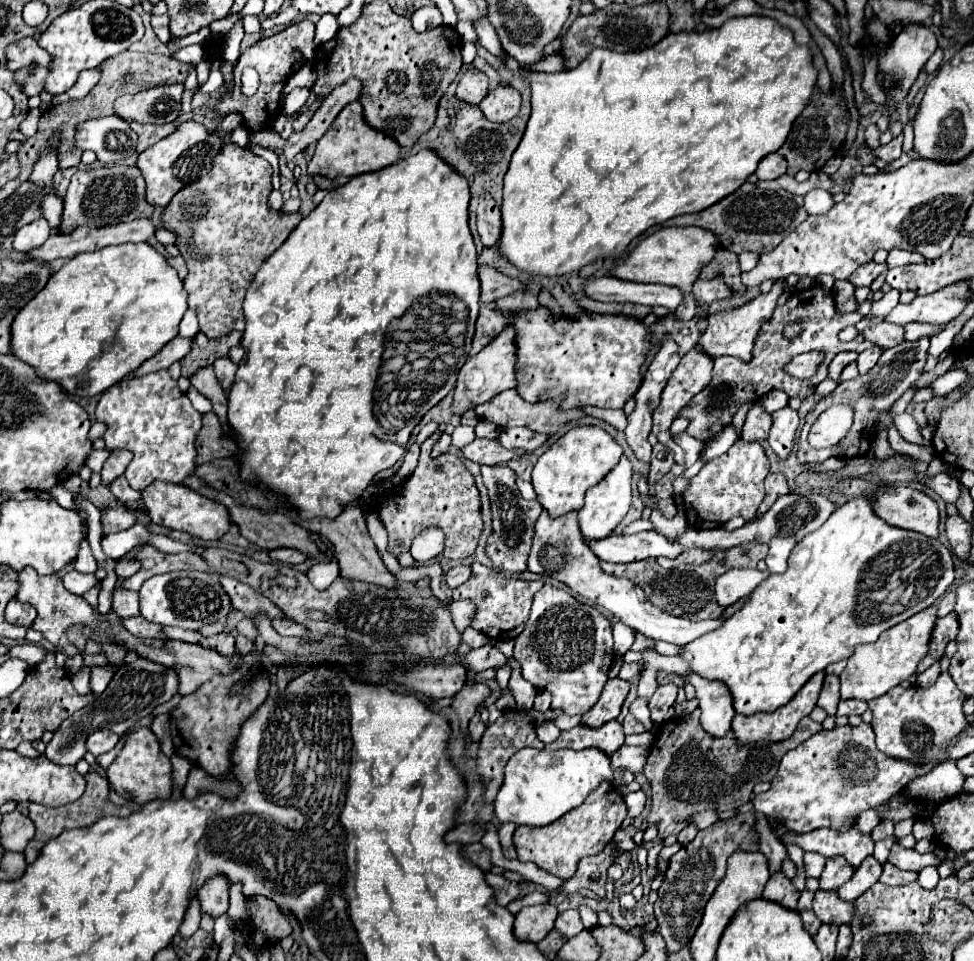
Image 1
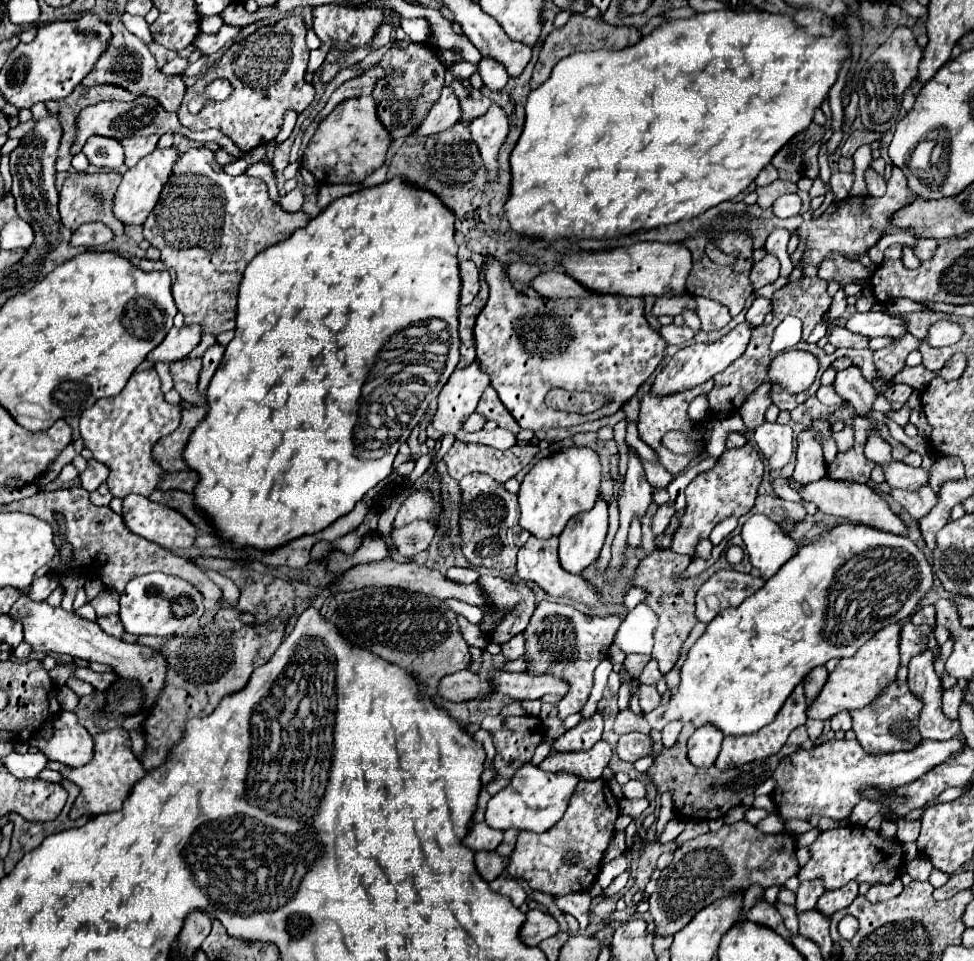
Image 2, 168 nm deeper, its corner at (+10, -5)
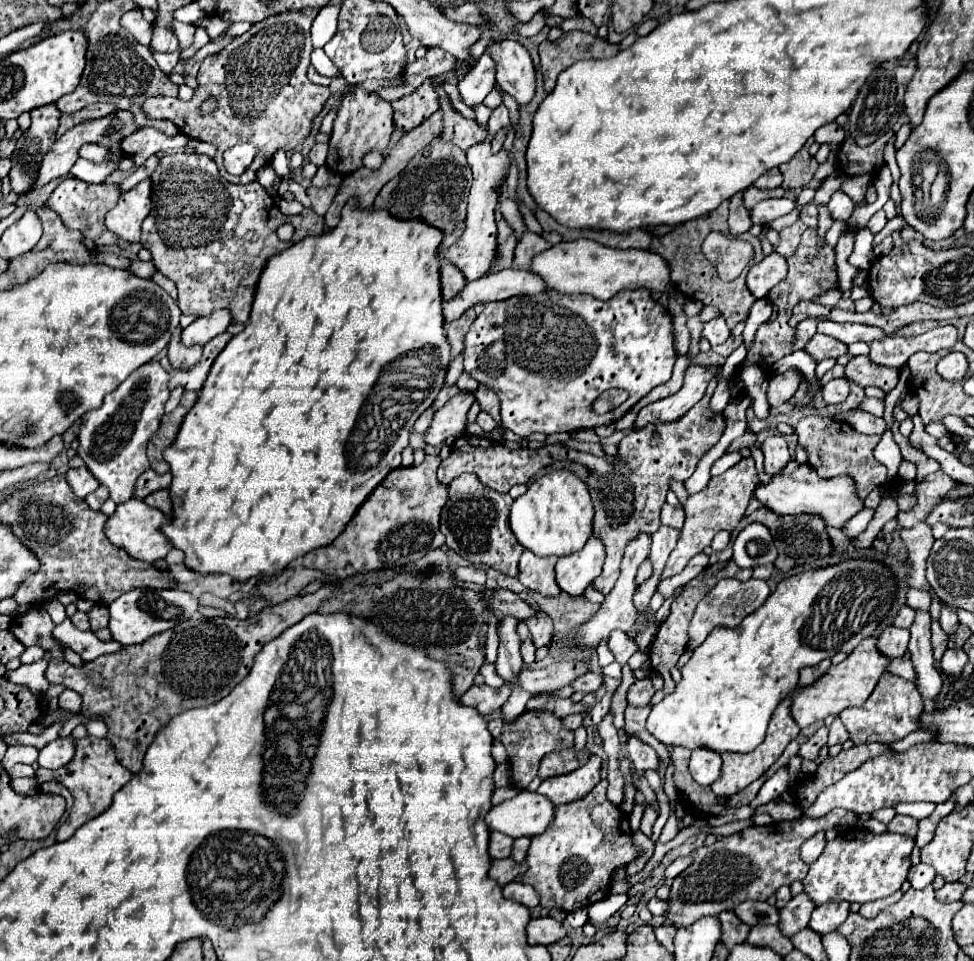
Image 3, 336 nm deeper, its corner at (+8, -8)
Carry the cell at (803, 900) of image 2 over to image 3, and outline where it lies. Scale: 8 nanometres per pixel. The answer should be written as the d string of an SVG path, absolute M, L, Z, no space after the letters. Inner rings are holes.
M804 892L794 896L786 906L782 906L778 910L778 914L780 914L778 928L782 930L784 936L792 938L796 932L800 932L808 926L812 910L814 910L814 902L810 902L810 898Z

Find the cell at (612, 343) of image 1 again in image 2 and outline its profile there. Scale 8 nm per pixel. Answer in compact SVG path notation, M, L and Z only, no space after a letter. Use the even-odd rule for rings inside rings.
M484 255L484 277L490 299L474 327L476 359L490 375L500 401L522 429L572 427L616 413L664 357L666 341L648 325L640 297L594 295L588 299L536 301L522 297L510 285L504 265L490 255ZM552 387L602 395L608 403L588 415L560 413L544 405L544 397Z

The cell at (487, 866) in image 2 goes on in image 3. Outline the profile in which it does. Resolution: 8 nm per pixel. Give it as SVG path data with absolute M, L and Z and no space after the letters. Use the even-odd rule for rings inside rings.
M504 858L504 860L494 860L492 868L490 868L490 878L494 878L500 886L510 884L512 880L516 880L520 874L526 872L526 864L518 864L512 858Z

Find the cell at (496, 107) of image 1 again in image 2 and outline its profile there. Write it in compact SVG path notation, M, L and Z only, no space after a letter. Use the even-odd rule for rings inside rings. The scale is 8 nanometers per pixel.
M492 103L490 109L476 117L470 125L472 131L472 139L478 145L482 159L484 159L484 167L488 167L488 175L496 177L496 169L498 169L498 149L504 143L506 135L508 135L508 119L506 113L500 105Z

